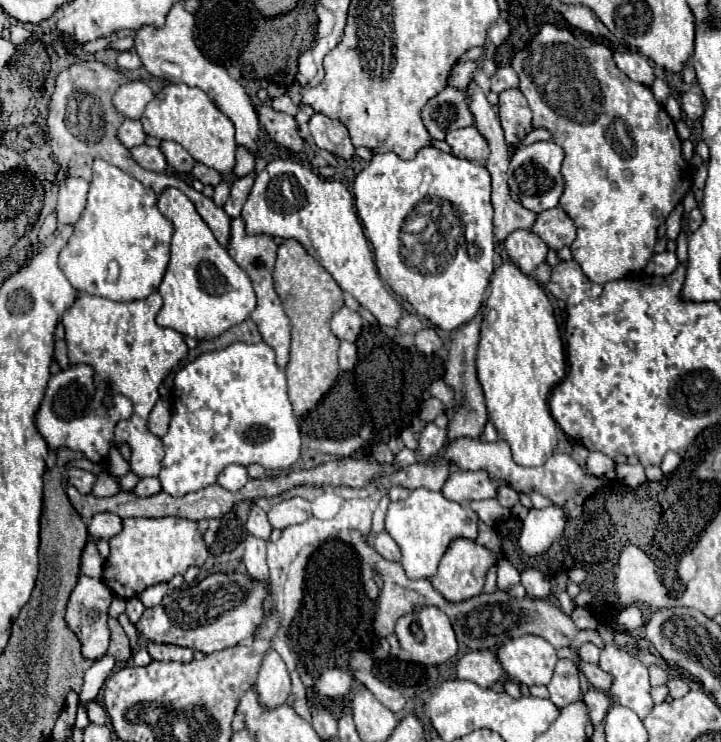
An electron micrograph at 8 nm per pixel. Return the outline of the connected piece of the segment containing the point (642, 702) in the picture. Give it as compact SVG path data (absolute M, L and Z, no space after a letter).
M602 626L598 628L604 640L608 640L606 648L600 652L600 668L612 676L612 686L608 690L608 696L630 710L638 714L640 720L644 720L650 710L654 708L652 696L650 696L650 678L644 664L640 664L636 658L626 654L624 650L616 648L612 644L612 628Z

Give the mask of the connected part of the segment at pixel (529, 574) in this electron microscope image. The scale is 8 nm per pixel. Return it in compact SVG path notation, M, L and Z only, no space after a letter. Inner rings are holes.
M524 570L522 584L524 584L528 596L540 596L540 598L550 596L550 580L544 574L540 574L538 570Z

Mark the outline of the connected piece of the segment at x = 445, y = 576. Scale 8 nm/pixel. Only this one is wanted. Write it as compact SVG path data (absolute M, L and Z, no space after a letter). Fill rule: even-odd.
M454 540L450 544L450 548L446 550L444 558L440 560L438 572L430 578L432 586L448 600L448 602L462 602L468 600L472 596L478 596L484 588L484 580L486 580L486 572L488 568L496 562L496 558L492 556L492 552L488 552L484 546L472 542L472 540Z

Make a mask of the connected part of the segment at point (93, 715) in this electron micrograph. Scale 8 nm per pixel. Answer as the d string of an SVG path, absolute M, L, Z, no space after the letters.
M92 700L92 704L88 706L88 718L90 718L92 724L104 724L106 722L106 712L98 704L98 700Z

